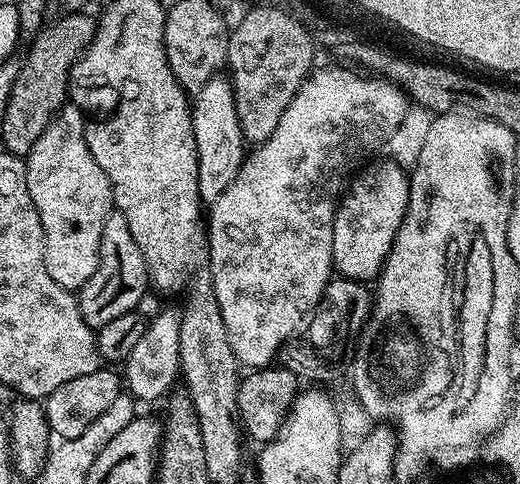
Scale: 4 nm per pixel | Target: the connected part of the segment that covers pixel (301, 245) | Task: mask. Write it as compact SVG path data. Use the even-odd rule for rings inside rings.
M317 67L312 70L311 75L305 78L305 82L291 99L291 103L287 103L287 111L283 111L283 119L279 119L279 127L275 127L275 131L271 131L269 138L246 156L239 175L235 175L231 187L227 187L227 191L223 191L223 195L219 195L219 199L211 203L210 209L213 210L210 213L208 210L207 213L207 244L209 247L207 268L210 275L213 276L213 290L215 299L219 303L219 315L223 315L231 351L235 351L238 362L249 371L272 366L278 360L281 350L296 334L293 332L297 328L300 330L306 318L322 304L325 288L328 287L335 273L333 268L333 215L337 212L339 198L342 196L347 182L354 176L355 170L366 160L364 157L372 149L379 148L384 141L389 141L396 135L397 128L405 121L405 112L411 108L409 98L398 85L392 85L389 81L378 79L372 75L362 75L349 67L341 68L345 69L320 69Z

